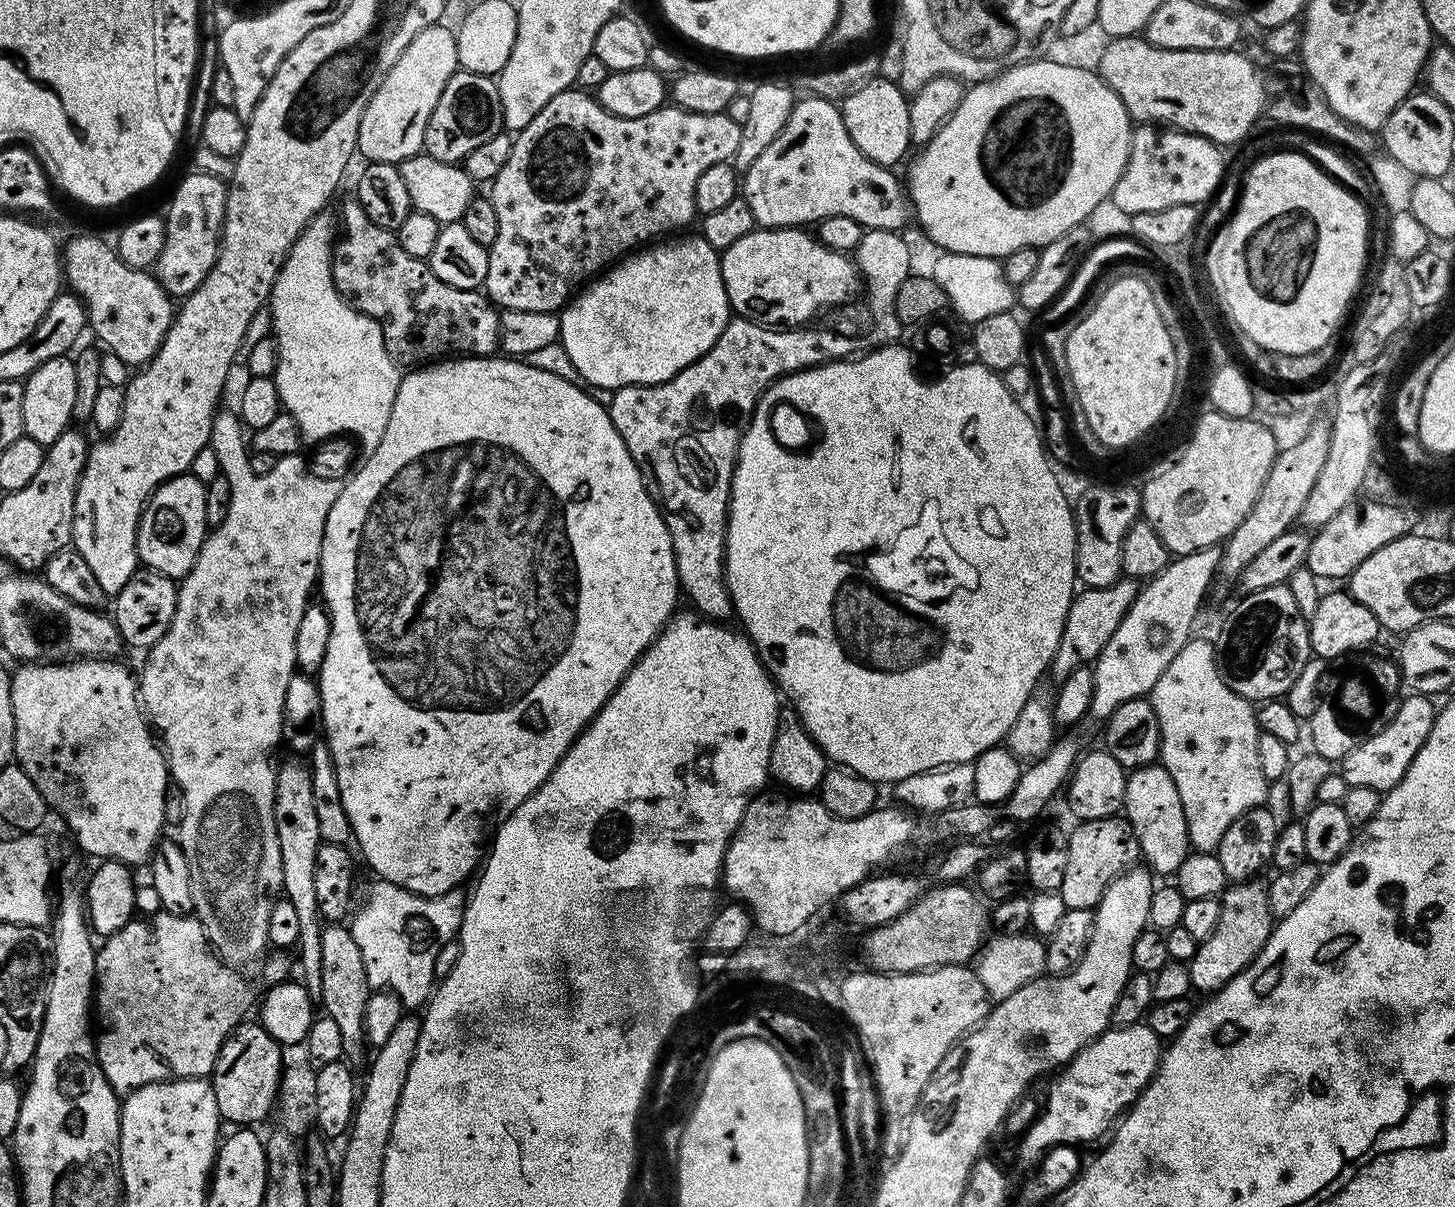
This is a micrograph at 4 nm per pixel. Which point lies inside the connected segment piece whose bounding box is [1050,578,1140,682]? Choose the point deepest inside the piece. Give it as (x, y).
(1095, 614)

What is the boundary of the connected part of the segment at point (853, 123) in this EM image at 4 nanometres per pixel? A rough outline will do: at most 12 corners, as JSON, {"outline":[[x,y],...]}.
{"outline":[[875,78],[842,101],[858,150],[896,166],[913,147],[910,100]]}

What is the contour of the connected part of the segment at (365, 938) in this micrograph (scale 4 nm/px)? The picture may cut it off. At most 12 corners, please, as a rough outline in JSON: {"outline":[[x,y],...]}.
{"outline":[[377,879],[350,920],[369,989],[427,1005],[434,958],[459,937],[455,888]]}

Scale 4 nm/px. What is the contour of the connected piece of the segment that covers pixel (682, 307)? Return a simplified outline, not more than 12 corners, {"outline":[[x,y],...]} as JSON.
{"outline":[[703,235],[625,255],[559,313],[589,385],[661,384],[728,325]]}

